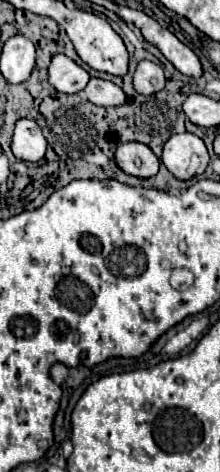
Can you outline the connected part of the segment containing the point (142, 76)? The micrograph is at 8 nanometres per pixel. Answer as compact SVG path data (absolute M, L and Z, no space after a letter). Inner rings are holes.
M142 60L134 72L134 88L136 92L144 94L144 96L150 96L150 94L156 94L164 88L164 70L150 62L150 60Z

